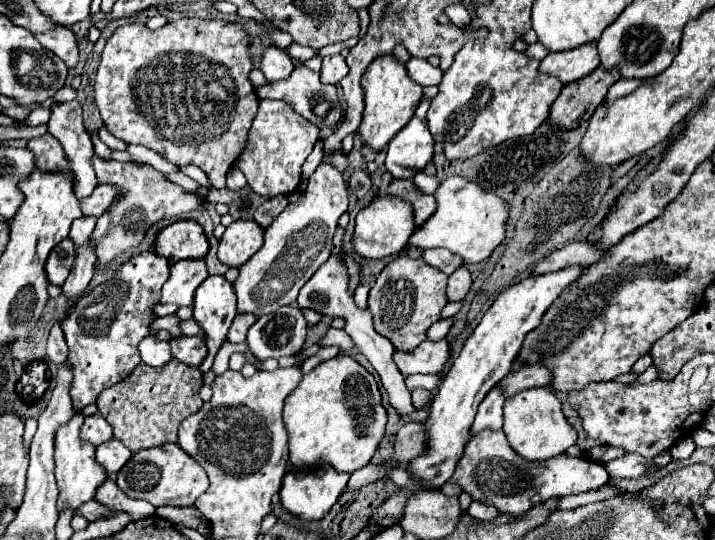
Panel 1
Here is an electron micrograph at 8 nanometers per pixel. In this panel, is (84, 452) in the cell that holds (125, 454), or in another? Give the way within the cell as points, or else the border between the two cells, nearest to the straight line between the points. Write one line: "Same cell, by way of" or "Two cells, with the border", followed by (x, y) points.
Two cells, with the border (95, 446), (96, 463), (102, 465), (102, 467), (107, 471), (107, 474), (109, 475), (110, 479)

